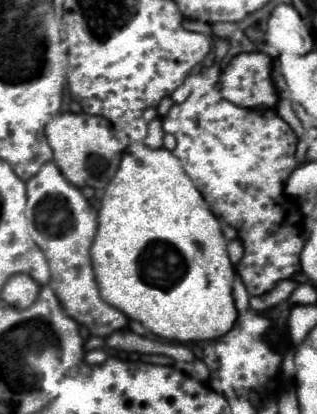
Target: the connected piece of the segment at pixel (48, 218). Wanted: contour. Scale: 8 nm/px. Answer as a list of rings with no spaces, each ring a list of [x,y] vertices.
[[[50,160],[31,180],[27,180],[27,198],[37,198],[33,206],[35,228],[47,240],[51,240],[45,250],[45,258],[51,268],[49,286],[57,294],[65,312],[75,322],[85,326],[93,336],[105,338],[111,332],[125,328],[129,318],[123,316],[123,312],[119,312],[117,308],[103,302],[97,290],[97,282],[91,268],[91,256],[89,256],[89,248],[97,232],[97,212],[83,198],[81,190],[69,184],[59,172],[55,160]]]

